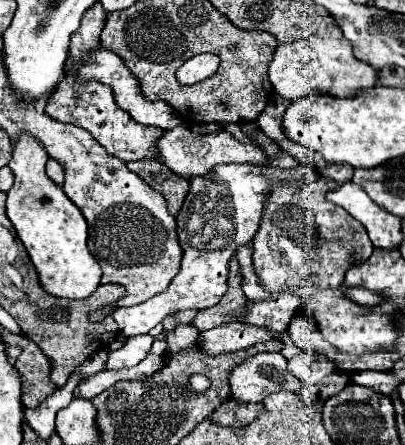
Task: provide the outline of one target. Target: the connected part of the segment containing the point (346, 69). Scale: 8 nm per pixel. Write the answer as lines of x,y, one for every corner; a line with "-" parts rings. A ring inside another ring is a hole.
310,37
310,39
294,41
290,45
288,43
278,45
268,69
268,77
276,95
288,101
306,97
312,89
324,91
334,97
352,97
354,91
370,89
380,83
378,71
366,61
358,61
344,37
342,39

